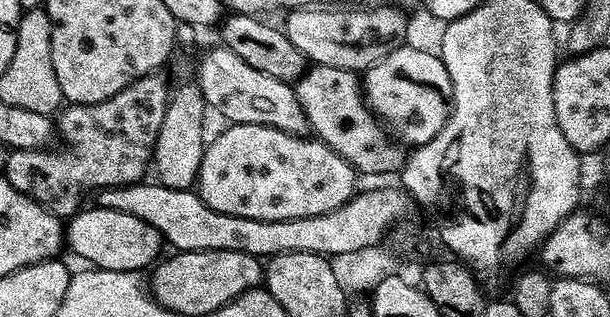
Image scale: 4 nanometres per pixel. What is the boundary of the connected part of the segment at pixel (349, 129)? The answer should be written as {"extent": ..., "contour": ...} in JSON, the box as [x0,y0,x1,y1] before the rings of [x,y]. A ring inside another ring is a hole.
{"extent":[294,65,408,175],"contour":[[[311,65],[298,79],[294,91],[318,141],[332,147],[359,175],[397,175],[405,166],[408,154],[403,143],[378,121],[366,103],[363,83],[355,71]]]}

